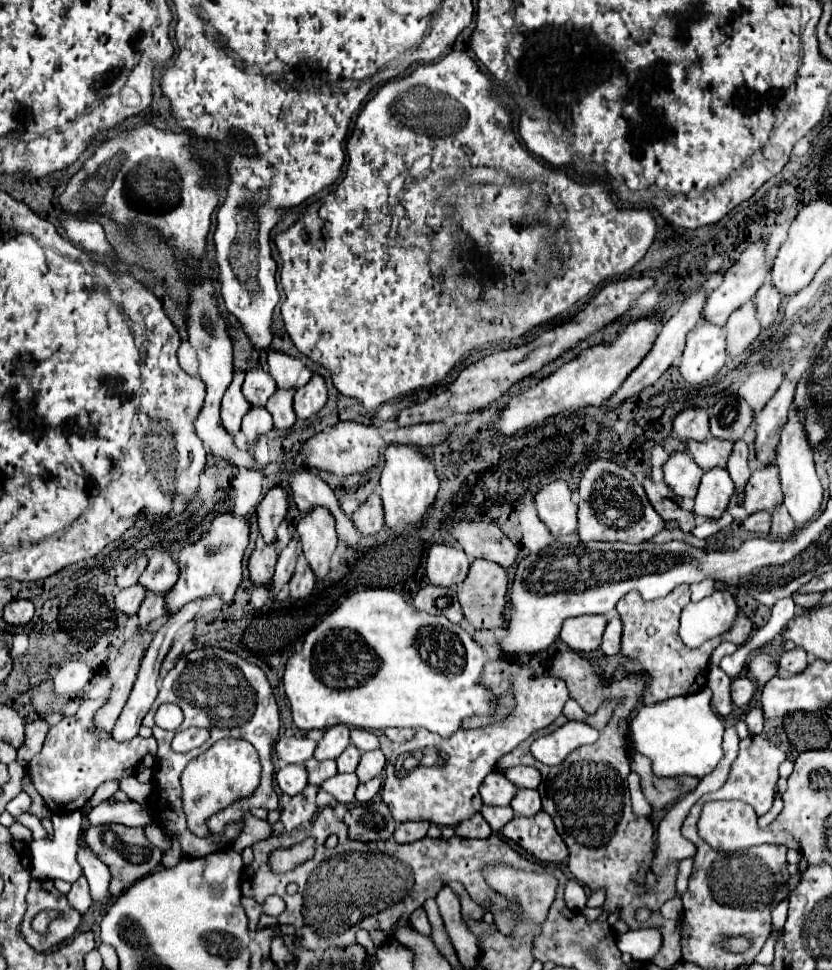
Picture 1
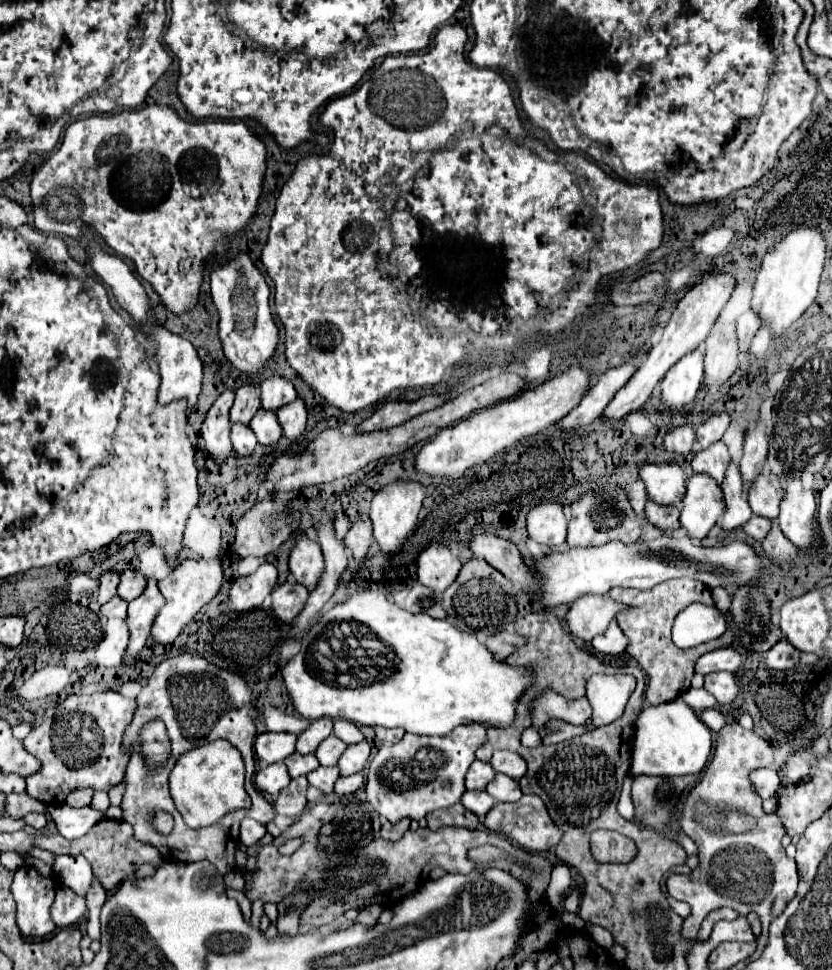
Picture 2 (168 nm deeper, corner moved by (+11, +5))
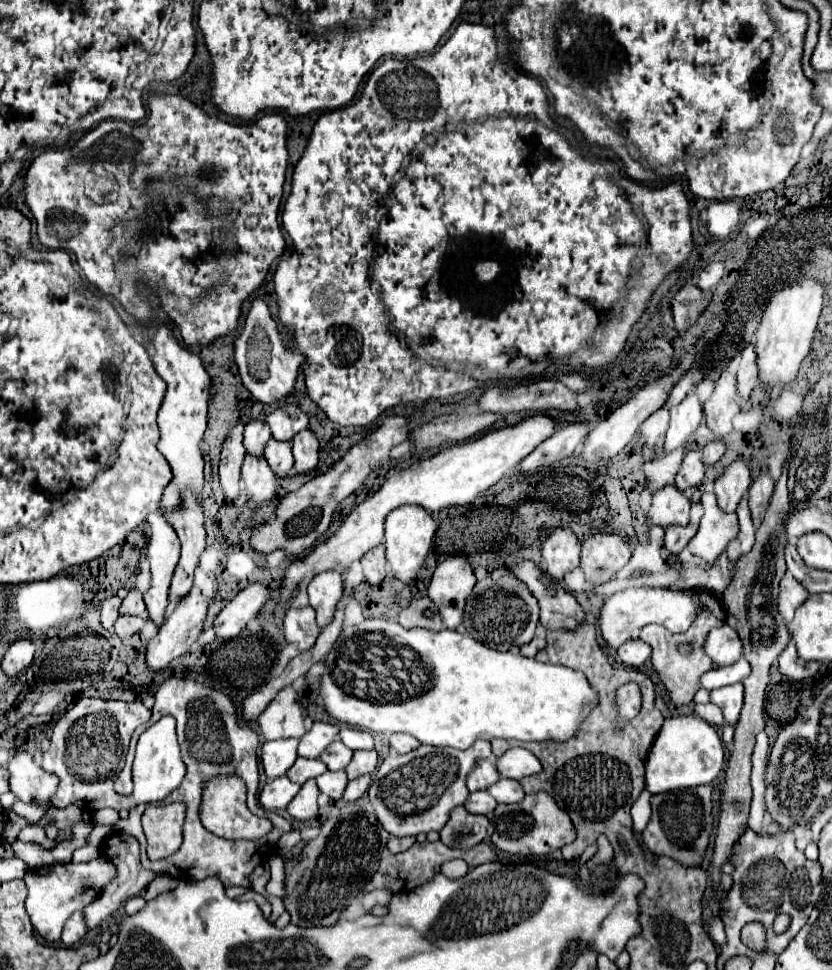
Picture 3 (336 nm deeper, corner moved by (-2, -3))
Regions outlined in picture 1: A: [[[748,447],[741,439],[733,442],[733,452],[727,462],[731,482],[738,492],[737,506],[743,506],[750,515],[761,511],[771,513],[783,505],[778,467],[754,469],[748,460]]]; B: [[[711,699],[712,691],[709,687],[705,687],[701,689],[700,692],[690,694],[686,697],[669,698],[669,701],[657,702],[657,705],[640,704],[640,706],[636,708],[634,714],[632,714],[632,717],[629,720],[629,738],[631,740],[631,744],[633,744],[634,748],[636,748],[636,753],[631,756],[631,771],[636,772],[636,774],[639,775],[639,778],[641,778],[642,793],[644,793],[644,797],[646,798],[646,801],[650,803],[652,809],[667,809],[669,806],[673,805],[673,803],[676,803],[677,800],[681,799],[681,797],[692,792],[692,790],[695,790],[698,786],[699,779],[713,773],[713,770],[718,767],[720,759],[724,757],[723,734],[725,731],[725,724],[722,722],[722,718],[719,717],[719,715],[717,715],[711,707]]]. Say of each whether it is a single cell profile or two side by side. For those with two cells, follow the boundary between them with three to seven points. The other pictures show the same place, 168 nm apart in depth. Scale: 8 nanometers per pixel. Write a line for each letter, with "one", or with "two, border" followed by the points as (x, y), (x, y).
A: two, border (754, 469), (746, 482), (742, 500), (743, 505)
B: two, border (636, 752), (649, 760), (650, 769), (656, 775), (689, 775), (698, 779)

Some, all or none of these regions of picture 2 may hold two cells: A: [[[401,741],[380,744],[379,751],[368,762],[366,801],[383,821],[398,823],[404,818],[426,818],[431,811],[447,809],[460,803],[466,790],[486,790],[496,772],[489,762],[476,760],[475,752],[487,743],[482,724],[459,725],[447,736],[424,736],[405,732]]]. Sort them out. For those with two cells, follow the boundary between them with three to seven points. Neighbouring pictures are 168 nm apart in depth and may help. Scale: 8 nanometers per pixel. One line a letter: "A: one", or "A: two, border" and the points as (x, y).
A: two, border (476, 760), (466, 770), (464, 776), (464, 786), (466, 789)

